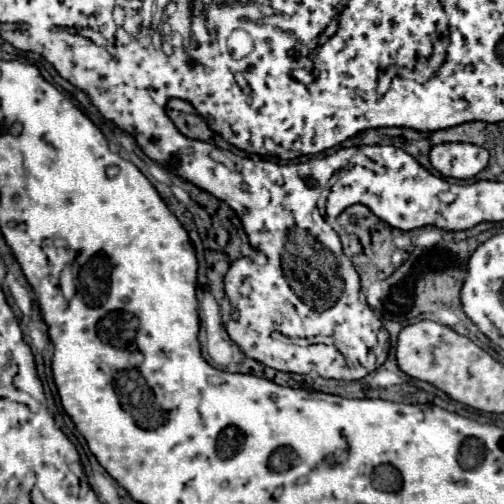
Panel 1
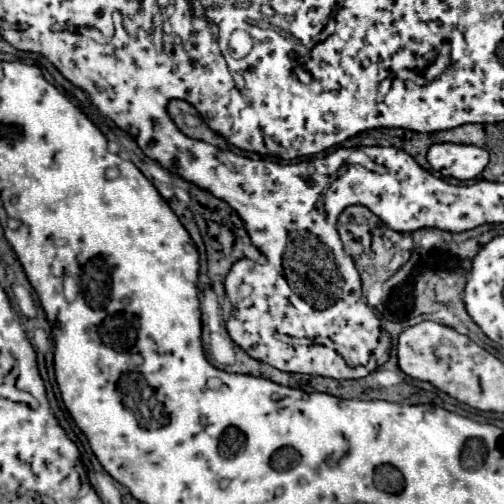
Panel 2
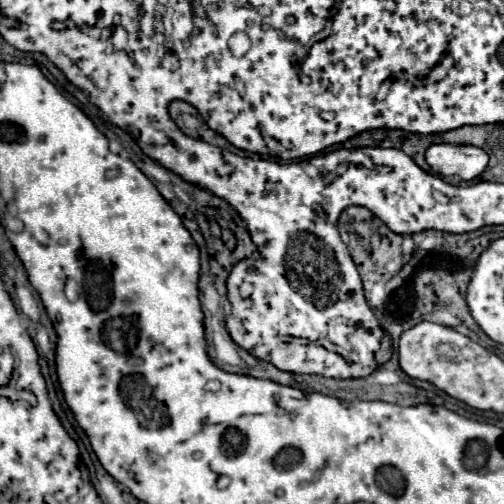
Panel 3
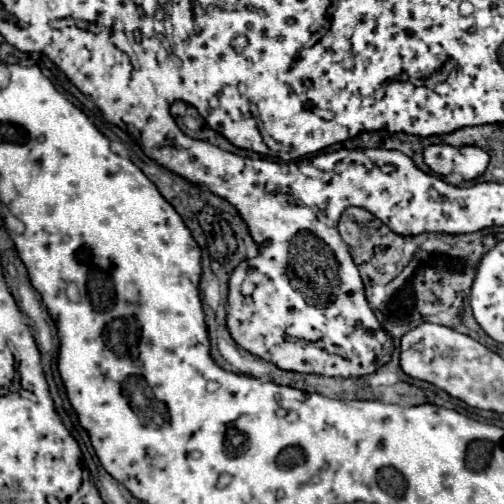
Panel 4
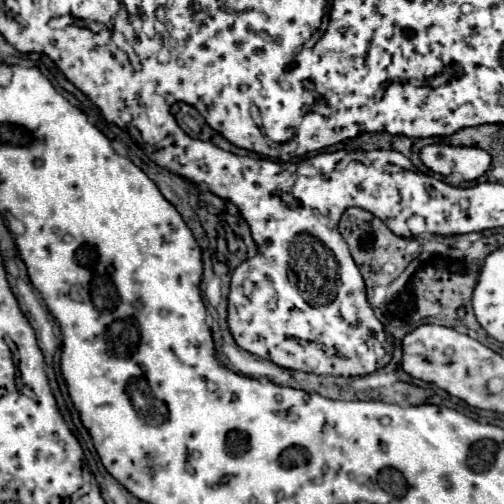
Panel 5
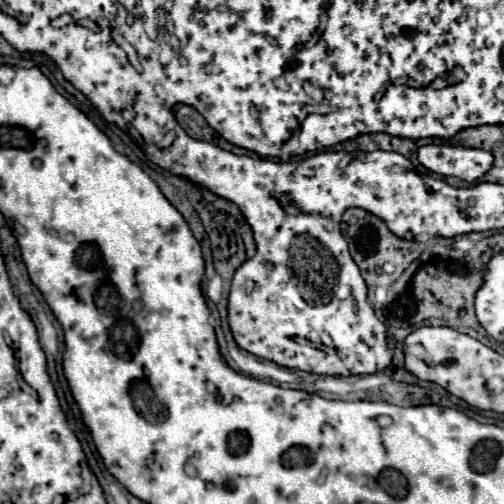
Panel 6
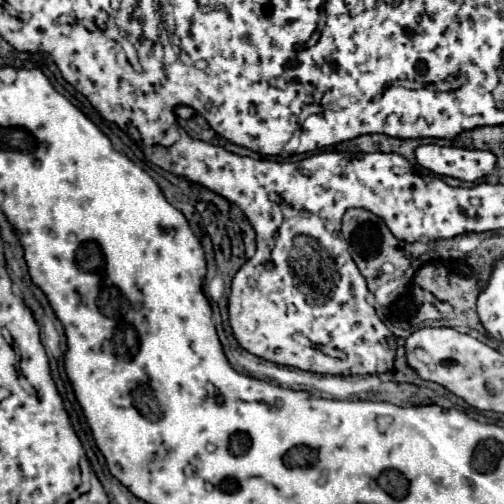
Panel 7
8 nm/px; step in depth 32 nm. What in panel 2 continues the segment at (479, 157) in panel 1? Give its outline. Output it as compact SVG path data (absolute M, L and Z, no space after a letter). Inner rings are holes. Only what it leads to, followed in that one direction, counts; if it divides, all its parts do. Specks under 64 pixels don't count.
M434 144L426 158L436 172L458 180L476 178L488 164L488 152L470 144Z

